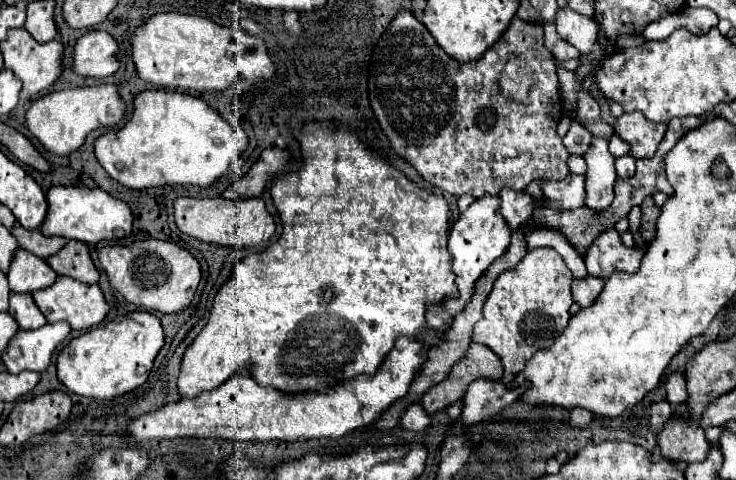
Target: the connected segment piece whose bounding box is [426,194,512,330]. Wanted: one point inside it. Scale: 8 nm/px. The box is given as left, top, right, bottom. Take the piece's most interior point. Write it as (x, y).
(479, 236)

